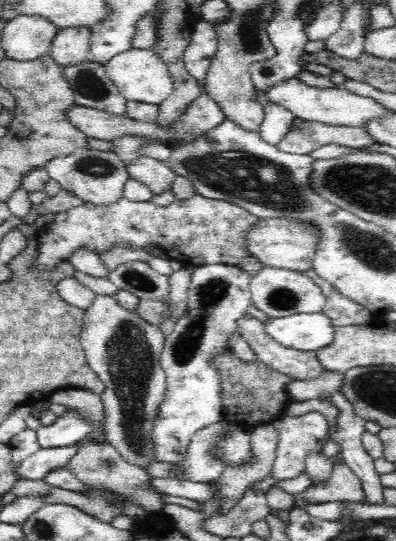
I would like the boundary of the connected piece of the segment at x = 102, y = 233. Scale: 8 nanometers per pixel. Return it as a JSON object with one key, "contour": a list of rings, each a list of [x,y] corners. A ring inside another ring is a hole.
{"contour":[[[196,194],[188,199],[175,199],[169,206],[157,206],[150,200],[145,202],[132,201],[124,196],[117,202],[108,205],[83,203],[81,206],[69,208],[63,216],[55,218],[41,229],[36,230],[38,237],[38,257],[32,268],[38,272],[55,270],[61,262],[69,261],[71,254],[79,248],[88,248],[97,254],[107,252],[113,244],[130,244],[141,247],[149,243],[157,244],[158,248],[165,251],[175,265],[193,265],[195,267],[205,264],[235,265],[249,273],[252,277],[257,274],[265,264],[261,264],[246,247],[246,234],[248,230],[258,223],[258,218],[227,200],[210,199],[201,194]]]}

